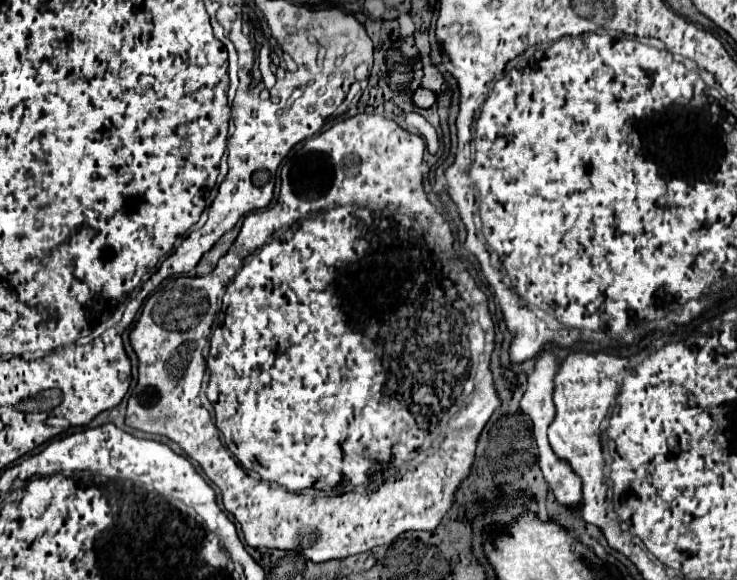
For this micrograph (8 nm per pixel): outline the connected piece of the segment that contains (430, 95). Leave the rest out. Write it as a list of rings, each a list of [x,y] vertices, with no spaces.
[[[420,87],[420,89],[414,93],[412,101],[414,101],[418,107],[422,107],[422,109],[428,109],[432,107],[432,105],[436,105],[436,101],[438,101],[438,95],[436,95],[434,91],[430,91],[430,89],[422,89],[422,87]]]

